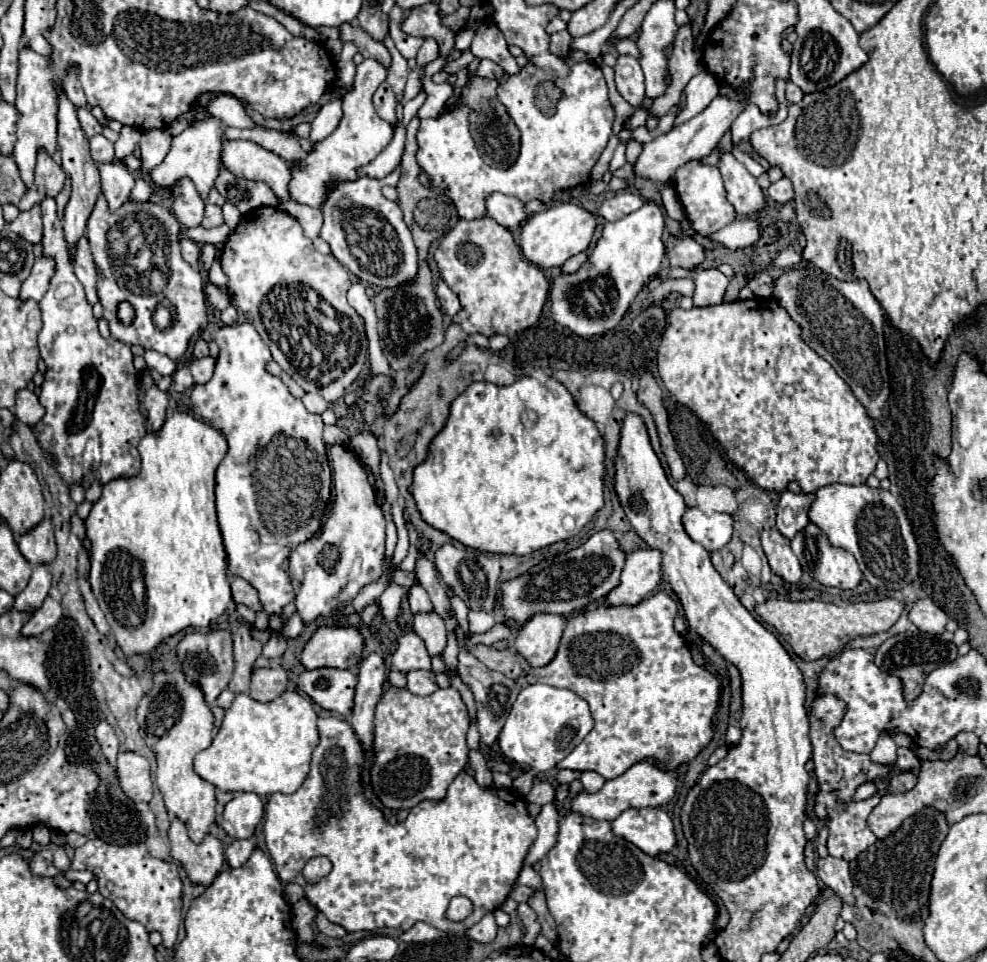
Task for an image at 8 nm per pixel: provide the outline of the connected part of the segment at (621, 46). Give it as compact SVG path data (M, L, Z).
M631 38L619 40L619 42L615 44L615 48L617 48L619 54L629 54L629 56L633 56L633 58L641 58L641 52L639 52L635 40L631 40Z

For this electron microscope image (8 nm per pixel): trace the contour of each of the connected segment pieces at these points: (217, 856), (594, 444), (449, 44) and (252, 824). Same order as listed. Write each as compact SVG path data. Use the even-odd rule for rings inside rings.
M173 818L169 828L171 856L181 862L193 884L209 886L223 868L223 846L215 836L205 836L201 844L191 842L181 820Z
M525 376L525 378L515 380L509 386L497 386L497 384L489 384L489 382L473 382L451 404L451 412L449 412L445 428L437 434L437 438L429 446L429 458L423 464L419 464L413 472L411 492L413 492L413 498L417 502L417 508L423 516L423 520L427 524L431 524L433 528L437 528L437 530L449 534L451 538L459 540L461 544L477 548L481 552L525 556L525 554L531 554L539 548L545 548L545 546L551 546L555 542L573 538L575 534L579 534L583 530L583 526L587 526L591 522L591 518L605 506L603 474L605 474L605 442L603 442L603 436L597 430L595 422L579 410L573 394L555 378L549 378L545 384L541 384L535 378ZM525 414L531 414L531 420L525 420L523 418Z
M427 2L419 8L413 8L409 16L401 20L401 30L409 36L417 36L423 40L435 38L439 44L439 54L447 60L455 60L461 56L461 52L455 50L455 32L441 22L437 2Z
M257 794L235 796L223 812L223 830L233 838L251 838L263 816L263 802Z

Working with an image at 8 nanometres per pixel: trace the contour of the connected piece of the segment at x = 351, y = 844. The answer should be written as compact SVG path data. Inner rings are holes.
M321 716L317 720L317 726L319 726L319 736L321 736L321 742L317 744L317 748L313 750L313 758L311 758L311 770L309 770L309 776L305 778L305 782L301 784L301 788L293 794L273 794L267 802L267 808L265 808L265 836L267 836L267 848L269 848L269 854L271 854L271 860L273 864L277 864L277 874L283 882L295 882L299 884L303 890L305 890L305 896L309 898L309 902L319 910L323 912L331 922L335 924L341 924L347 932L355 932L355 930L377 930L377 928L383 928L383 926L389 926L389 928L401 928L401 930L409 930L417 920L421 922L427 922L429 926L437 928L437 930L443 930L443 932L449 932L449 934L463 934L465 930L469 930L473 924L477 924L485 914L489 912L495 912L503 902L505 898L509 896L513 884L515 884L515 878L519 876L519 870L523 866L523 858L531 846L531 842L537 838L537 828L535 828L535 822L533 818L529 816L527 812L527 800L525 796L521 796L517 790L509 788L509 790L501 790L501 788L481 788L473 776L469 776L465 770L461 774L457 774L457 778L451 782L449 790L447 790L447 796L439 802L433 802L433 800L425 800L421 804L417 804L415 808L411 808L409 812L409 818L403 822L403 824L395 824L391 826L385 818L383 818L383 812L377 810L375 806L371 806L365 796L363 796L363 790L361 790L361 784L359 784L359 772L361 772L361 764L363 764L363 748L351 728L351 724L339 716ZM313 856L327 856L333 864L331 872L321 878L317 884L309 884L305 882L303 878L303 866L313 858ZM453 896L467 896L469 900L473 900L473 906L475 906L475 912L465 920L465 922L449 922L445 918L445 910L449 906L449 900Z

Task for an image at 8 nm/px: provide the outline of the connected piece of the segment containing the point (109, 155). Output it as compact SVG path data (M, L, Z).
M97 134L93 138L89 138L89 150L91 150L91 158L93 162L101 164L101 162L113 162L115 154L113 154L113 142L109 142L105 136Z

